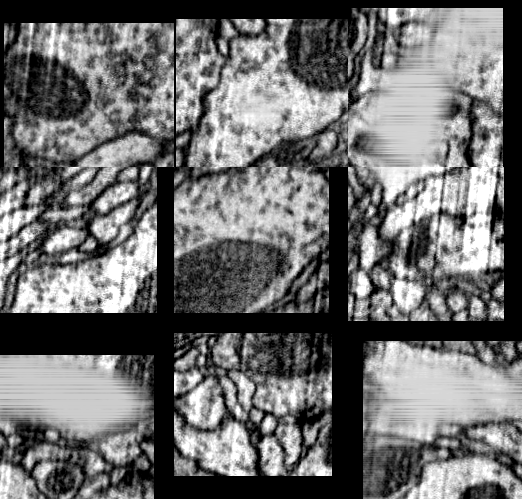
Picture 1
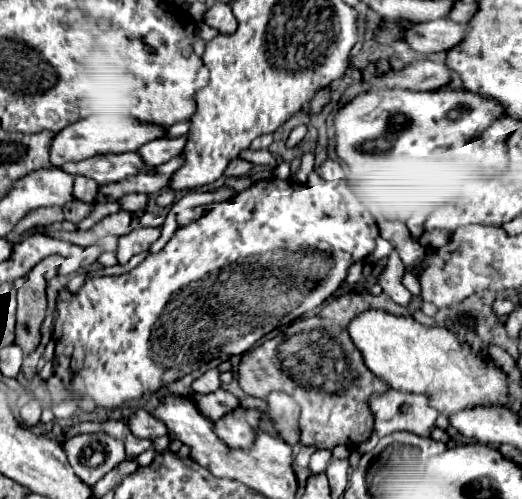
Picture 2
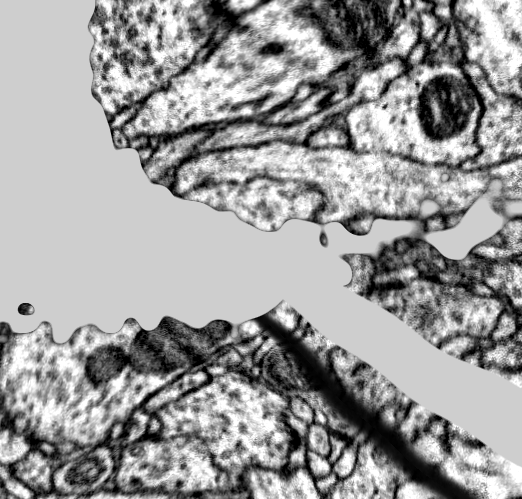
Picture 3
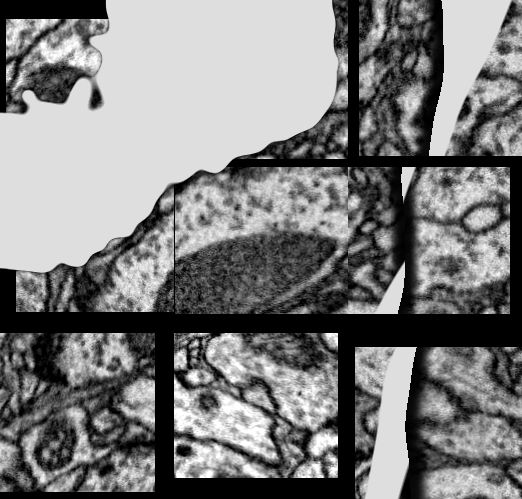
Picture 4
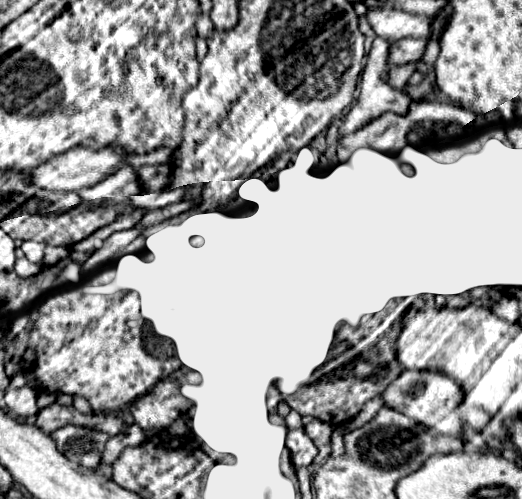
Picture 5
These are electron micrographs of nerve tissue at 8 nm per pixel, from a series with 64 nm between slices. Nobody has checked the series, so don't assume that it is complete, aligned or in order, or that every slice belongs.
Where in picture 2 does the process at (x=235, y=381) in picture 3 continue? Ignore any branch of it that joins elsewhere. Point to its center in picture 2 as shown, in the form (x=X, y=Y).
(x=236, y=430)

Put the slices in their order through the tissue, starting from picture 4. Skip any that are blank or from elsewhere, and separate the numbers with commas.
4, 2, 1, 5, 3

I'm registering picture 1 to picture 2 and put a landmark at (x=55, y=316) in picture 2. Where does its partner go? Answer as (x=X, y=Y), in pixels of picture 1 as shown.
(x=20, y=303)

